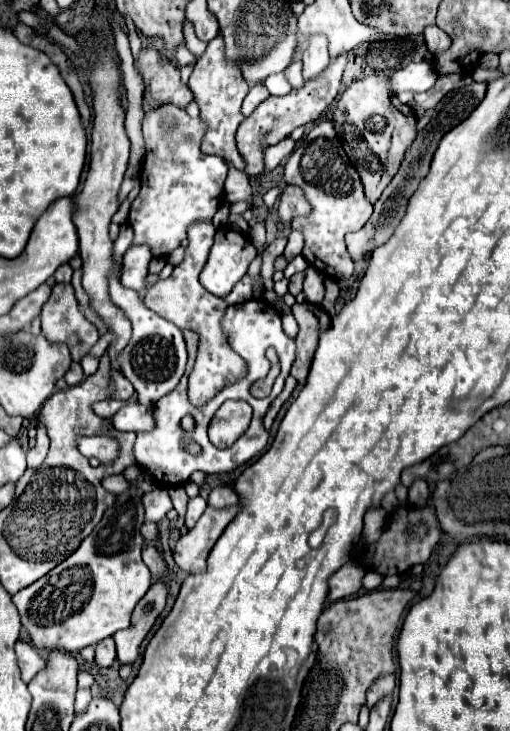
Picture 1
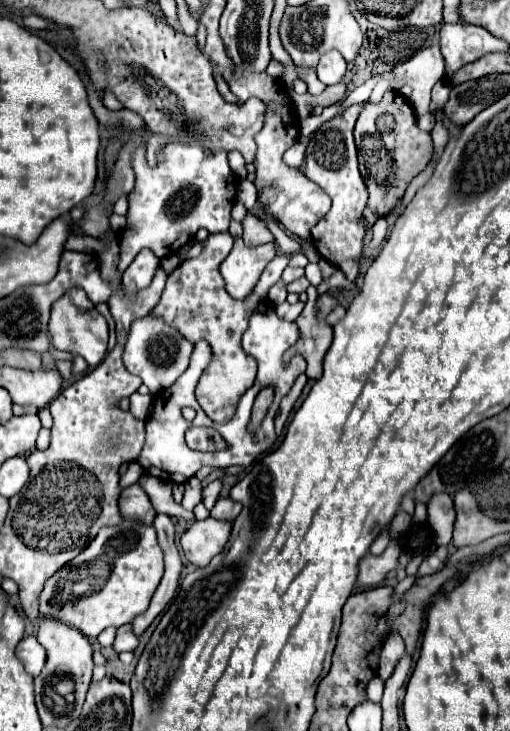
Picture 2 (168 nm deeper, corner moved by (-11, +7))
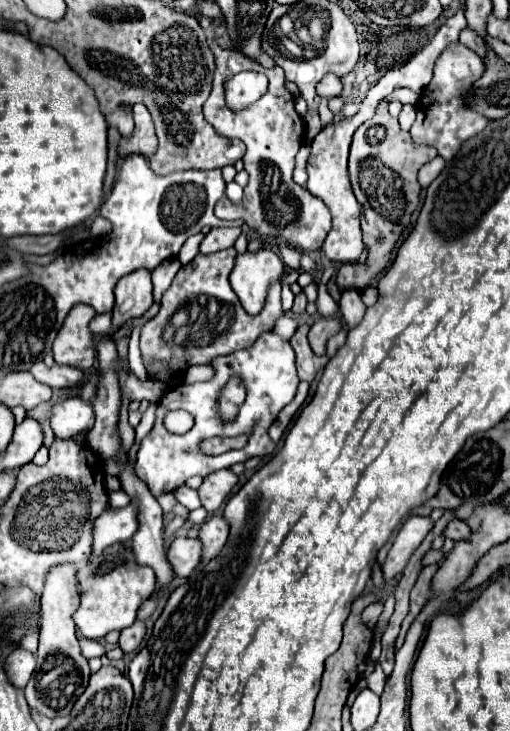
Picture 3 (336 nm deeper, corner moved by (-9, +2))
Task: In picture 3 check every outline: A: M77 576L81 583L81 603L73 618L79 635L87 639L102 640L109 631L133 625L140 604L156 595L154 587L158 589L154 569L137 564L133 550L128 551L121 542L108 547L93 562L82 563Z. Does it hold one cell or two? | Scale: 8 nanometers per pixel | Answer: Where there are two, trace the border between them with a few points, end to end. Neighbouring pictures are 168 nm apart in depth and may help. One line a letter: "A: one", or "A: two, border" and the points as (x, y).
A: one

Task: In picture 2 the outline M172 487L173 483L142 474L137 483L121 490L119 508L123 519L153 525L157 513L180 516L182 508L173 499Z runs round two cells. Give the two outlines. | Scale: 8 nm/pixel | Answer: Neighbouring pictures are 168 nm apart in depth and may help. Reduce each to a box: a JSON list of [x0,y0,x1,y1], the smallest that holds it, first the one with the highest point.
[[137,473,182,516],[119,483,157,525]]

